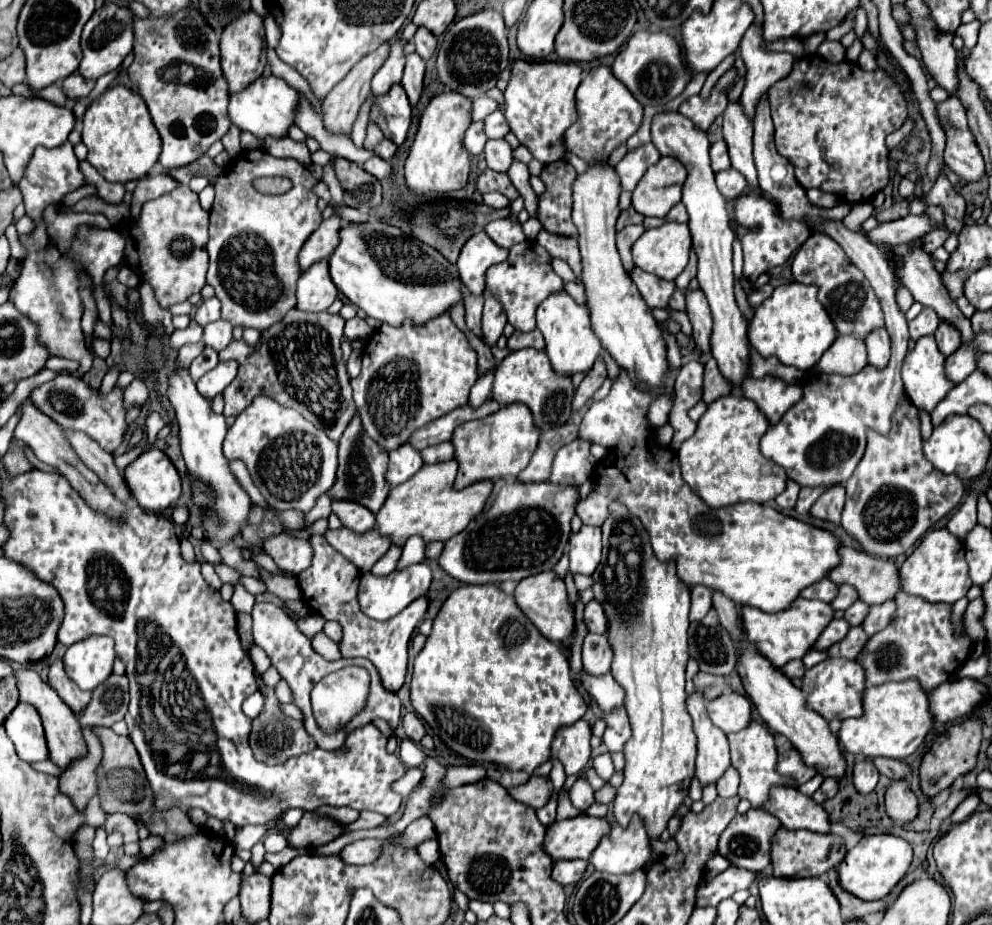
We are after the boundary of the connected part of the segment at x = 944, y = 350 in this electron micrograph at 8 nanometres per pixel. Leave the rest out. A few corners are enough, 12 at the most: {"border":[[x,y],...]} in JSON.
{"border":[[940,323],[934,337],[944,357],[960,347],[960,333]]}

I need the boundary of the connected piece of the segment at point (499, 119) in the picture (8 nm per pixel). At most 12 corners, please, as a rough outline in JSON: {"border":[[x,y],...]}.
{"border":[[502,111],[484,119],[484,135],[502,139],[508,133]]}

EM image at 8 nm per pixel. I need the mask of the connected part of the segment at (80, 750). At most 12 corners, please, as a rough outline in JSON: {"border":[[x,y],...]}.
{"border":[[16,669],[20,701],[38,711],[60,769],[86,755],[78,717],[32,669]]}

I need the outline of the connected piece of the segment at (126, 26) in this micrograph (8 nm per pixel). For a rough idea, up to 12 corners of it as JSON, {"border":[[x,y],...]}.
{"border":[[102,3],[82,31],[88,79],[132,53],[136,13]]}

